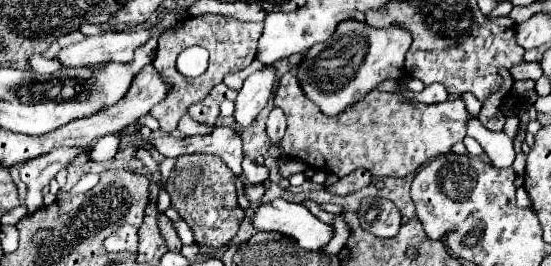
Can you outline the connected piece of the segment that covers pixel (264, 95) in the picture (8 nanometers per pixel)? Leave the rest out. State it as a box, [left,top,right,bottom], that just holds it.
[233,66,275,128]

